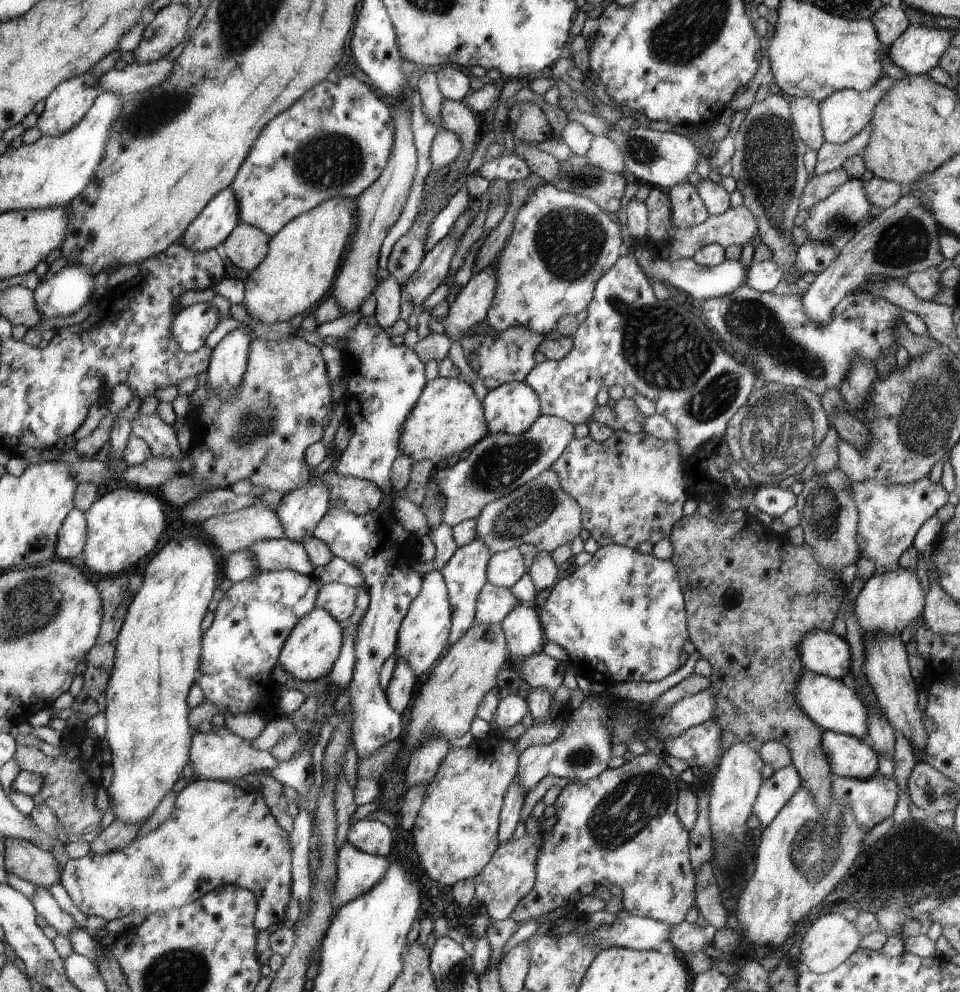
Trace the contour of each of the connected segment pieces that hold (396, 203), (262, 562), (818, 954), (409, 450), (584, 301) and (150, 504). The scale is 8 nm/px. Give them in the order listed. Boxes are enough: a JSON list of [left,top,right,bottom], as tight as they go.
[[332,102,417,314],[249,536,315,576],[800,910,863,974],[400,377,490,463],[487,183,622,337],[80,488,166,578]]

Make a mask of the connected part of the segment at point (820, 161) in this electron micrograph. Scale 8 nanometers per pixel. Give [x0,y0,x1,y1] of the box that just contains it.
[814,126,872,176]

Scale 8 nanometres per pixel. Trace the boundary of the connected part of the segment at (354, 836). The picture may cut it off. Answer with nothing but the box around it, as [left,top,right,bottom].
[346,819,396,856]

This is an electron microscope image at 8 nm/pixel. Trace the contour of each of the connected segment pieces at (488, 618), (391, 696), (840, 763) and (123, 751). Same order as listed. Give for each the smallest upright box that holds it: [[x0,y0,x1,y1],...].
[[476,583,520,624],[387,658,418,714],[823,731,878,780],[103,536,220,825]]

